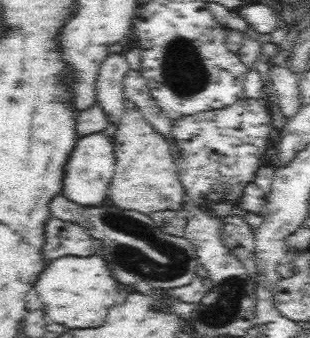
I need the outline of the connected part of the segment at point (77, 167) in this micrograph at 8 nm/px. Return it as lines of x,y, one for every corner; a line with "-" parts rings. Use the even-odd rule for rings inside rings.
103,131
77,139
64,165
61,195
67,201
83,207
99,205
108,196
107,186
114,174
114,163
113,138

